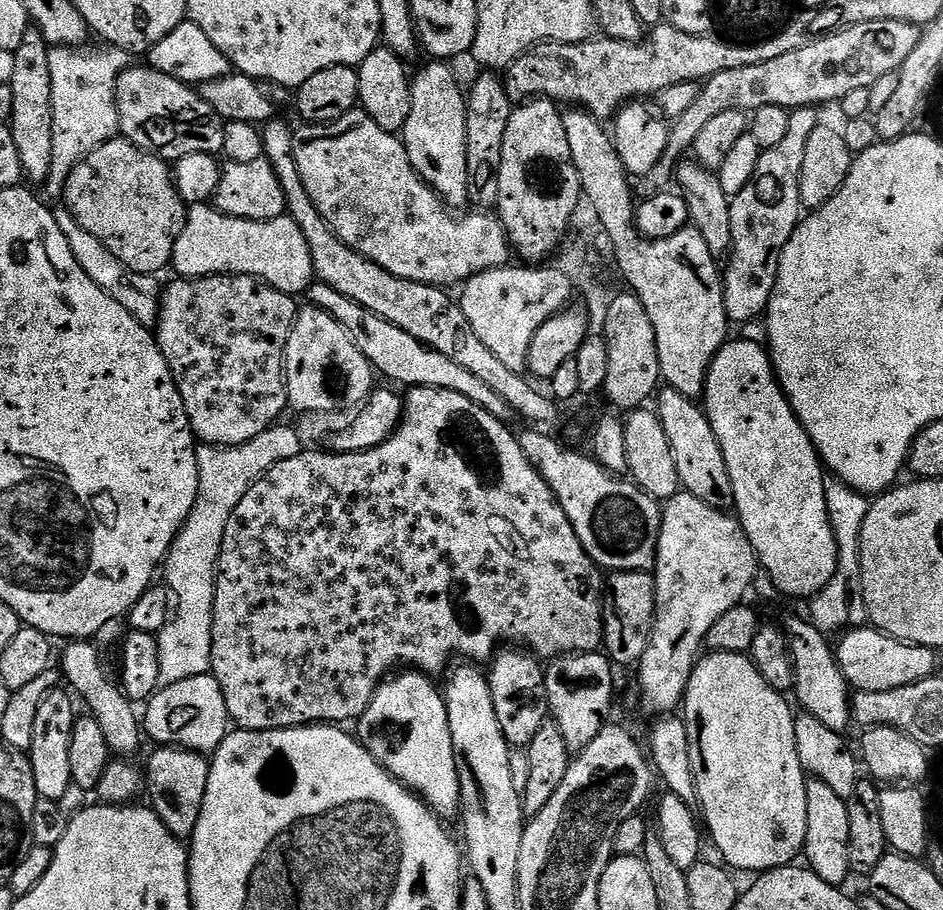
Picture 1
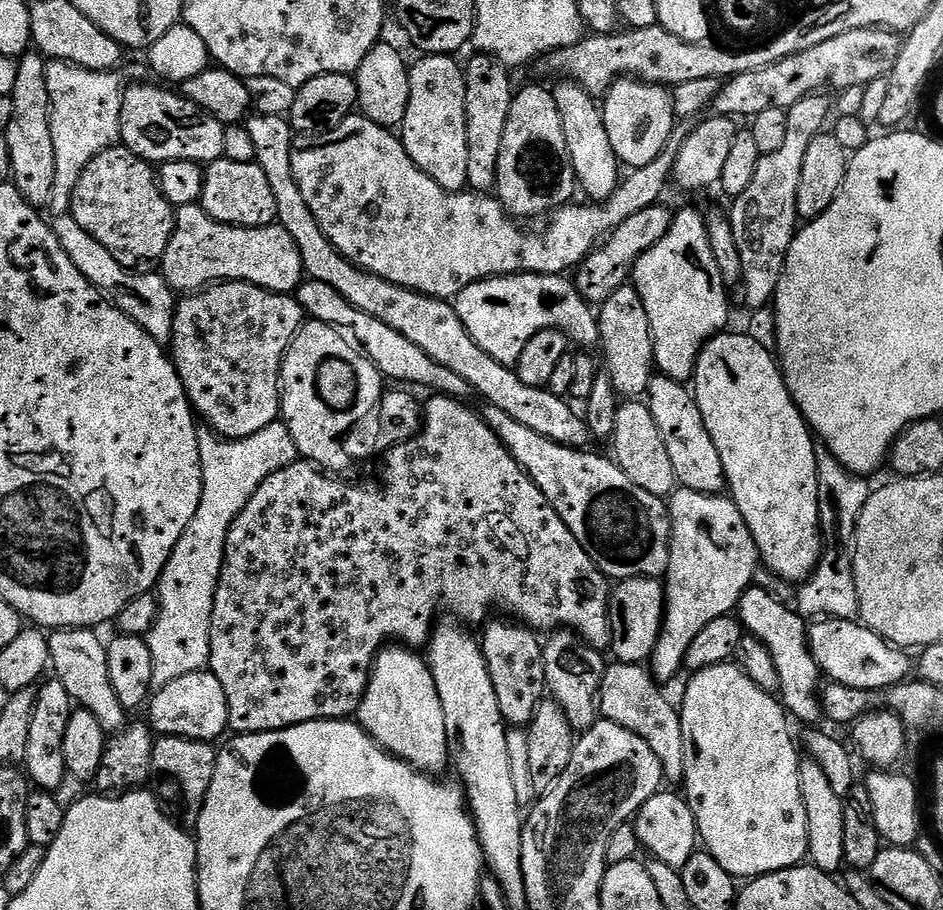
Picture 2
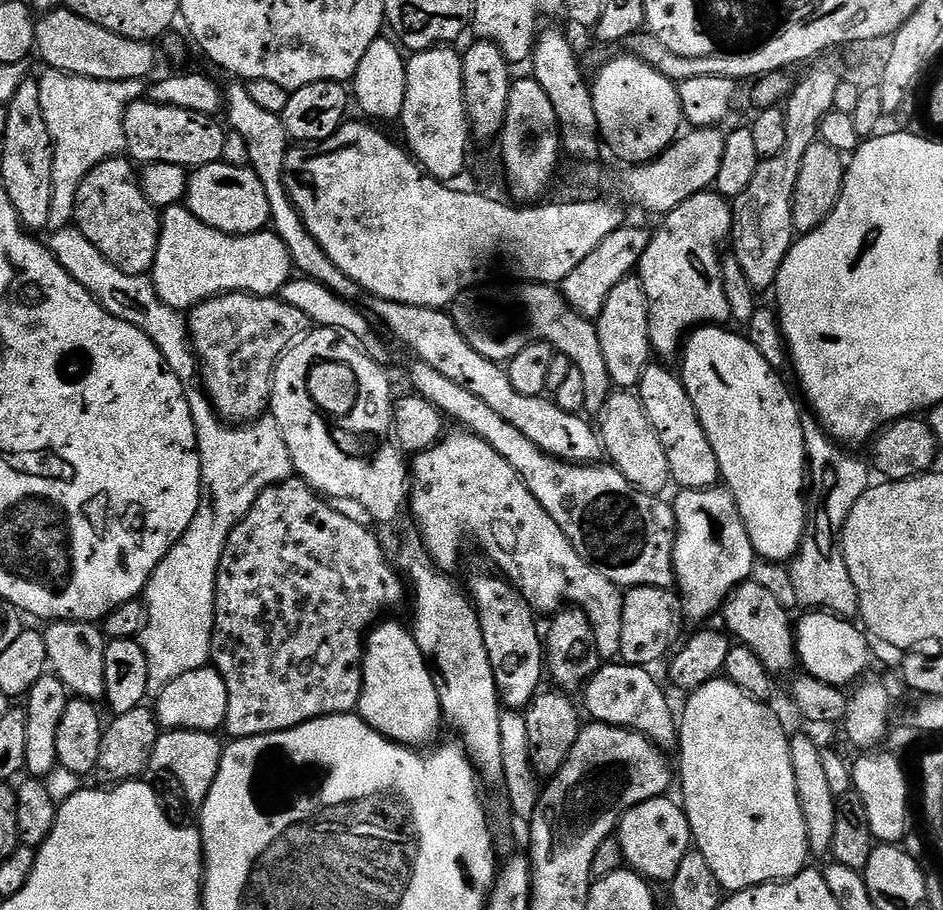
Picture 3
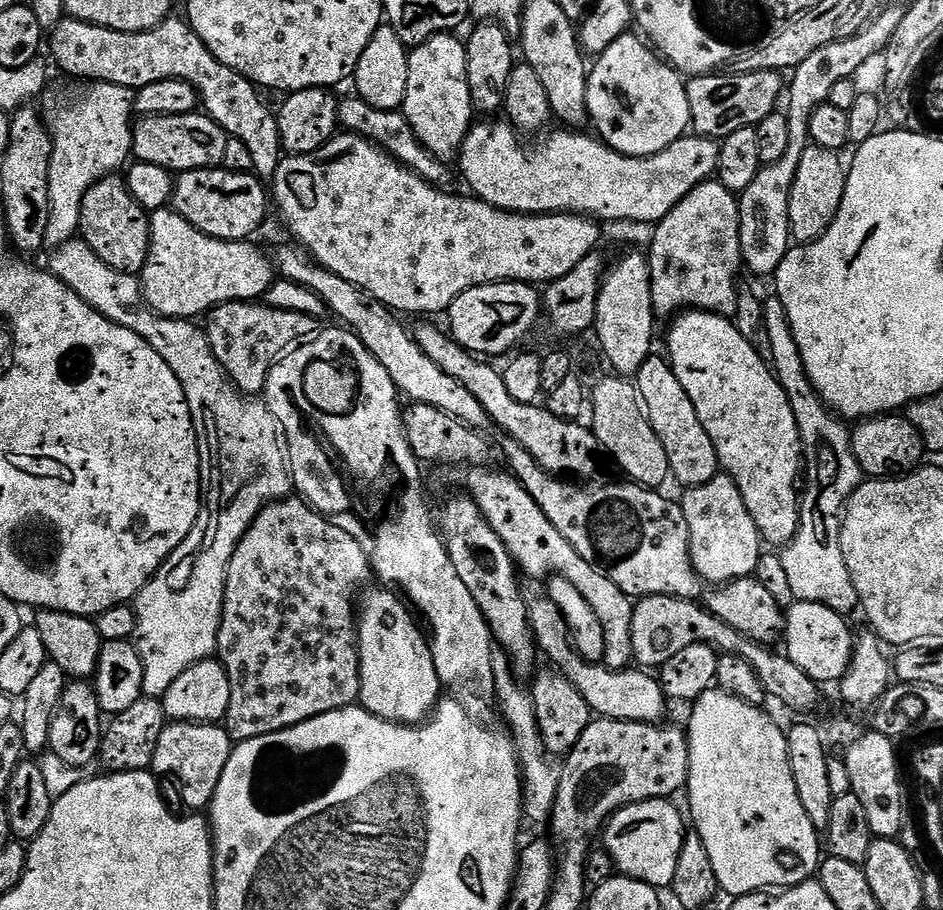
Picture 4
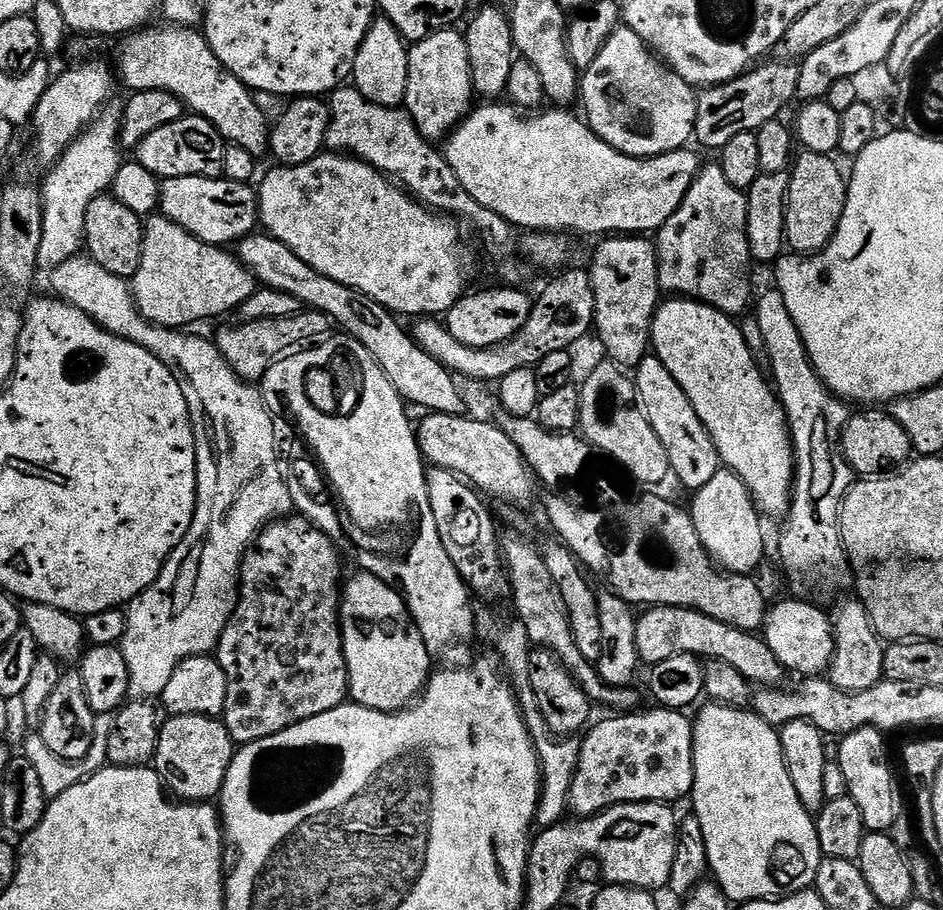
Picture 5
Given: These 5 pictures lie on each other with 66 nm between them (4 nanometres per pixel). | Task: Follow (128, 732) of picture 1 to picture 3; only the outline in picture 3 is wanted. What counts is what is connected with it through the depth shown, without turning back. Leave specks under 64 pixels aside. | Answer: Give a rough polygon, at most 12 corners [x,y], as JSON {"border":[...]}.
{"border":[[87,620],[43,629],[51,671],[100,702],[106,637]]}

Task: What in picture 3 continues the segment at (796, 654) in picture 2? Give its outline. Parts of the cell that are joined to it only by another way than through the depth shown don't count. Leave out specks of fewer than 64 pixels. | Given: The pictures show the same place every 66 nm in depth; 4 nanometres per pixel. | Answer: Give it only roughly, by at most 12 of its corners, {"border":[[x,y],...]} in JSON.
{"border":[[756,578],[724,602],[723,627],[768,672],[797,667],[794,620]]}

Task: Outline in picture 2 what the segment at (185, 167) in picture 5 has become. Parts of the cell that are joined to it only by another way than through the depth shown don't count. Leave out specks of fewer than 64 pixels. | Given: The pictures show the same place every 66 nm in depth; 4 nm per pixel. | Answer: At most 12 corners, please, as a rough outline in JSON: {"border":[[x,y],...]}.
{"border":[[129,83],[123,147],[156,166],[224,155],[226,125],[179,91]]}

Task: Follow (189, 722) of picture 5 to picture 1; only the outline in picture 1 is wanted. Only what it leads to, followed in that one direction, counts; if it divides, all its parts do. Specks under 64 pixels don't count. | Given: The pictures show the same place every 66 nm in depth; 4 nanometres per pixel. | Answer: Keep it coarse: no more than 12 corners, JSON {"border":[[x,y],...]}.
{"border":[[160,746],[146,800],[181,842],[202,818],[209,757]]}

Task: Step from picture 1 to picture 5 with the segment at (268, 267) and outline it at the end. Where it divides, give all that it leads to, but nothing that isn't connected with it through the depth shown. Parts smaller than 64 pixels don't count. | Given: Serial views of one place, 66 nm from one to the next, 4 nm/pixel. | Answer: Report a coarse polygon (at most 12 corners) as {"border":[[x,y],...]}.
{"border":[[147,217],[130,280],[177,330],[235,313],[258,281],[239,255]]}

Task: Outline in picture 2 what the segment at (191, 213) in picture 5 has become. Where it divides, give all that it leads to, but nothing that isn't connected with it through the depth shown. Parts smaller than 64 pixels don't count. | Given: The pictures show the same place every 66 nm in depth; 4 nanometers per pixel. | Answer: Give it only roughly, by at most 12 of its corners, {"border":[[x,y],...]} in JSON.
{"border":[[255,162],[204,168],[198,203],[230,226],[277,223],[270,178]]}

